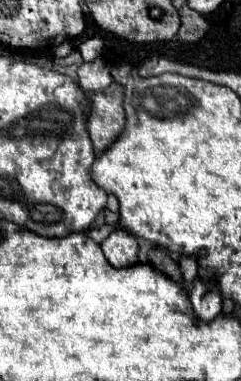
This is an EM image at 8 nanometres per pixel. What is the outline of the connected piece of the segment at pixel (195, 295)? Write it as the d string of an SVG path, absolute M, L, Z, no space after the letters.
M195 279L195 283L193 283L191 305L193 305L195 317L199 321L203 321L203 323L211 323L221 313L221 297L219 297L219 293L215 293L215 289L207 291L205 285L199 279Z

